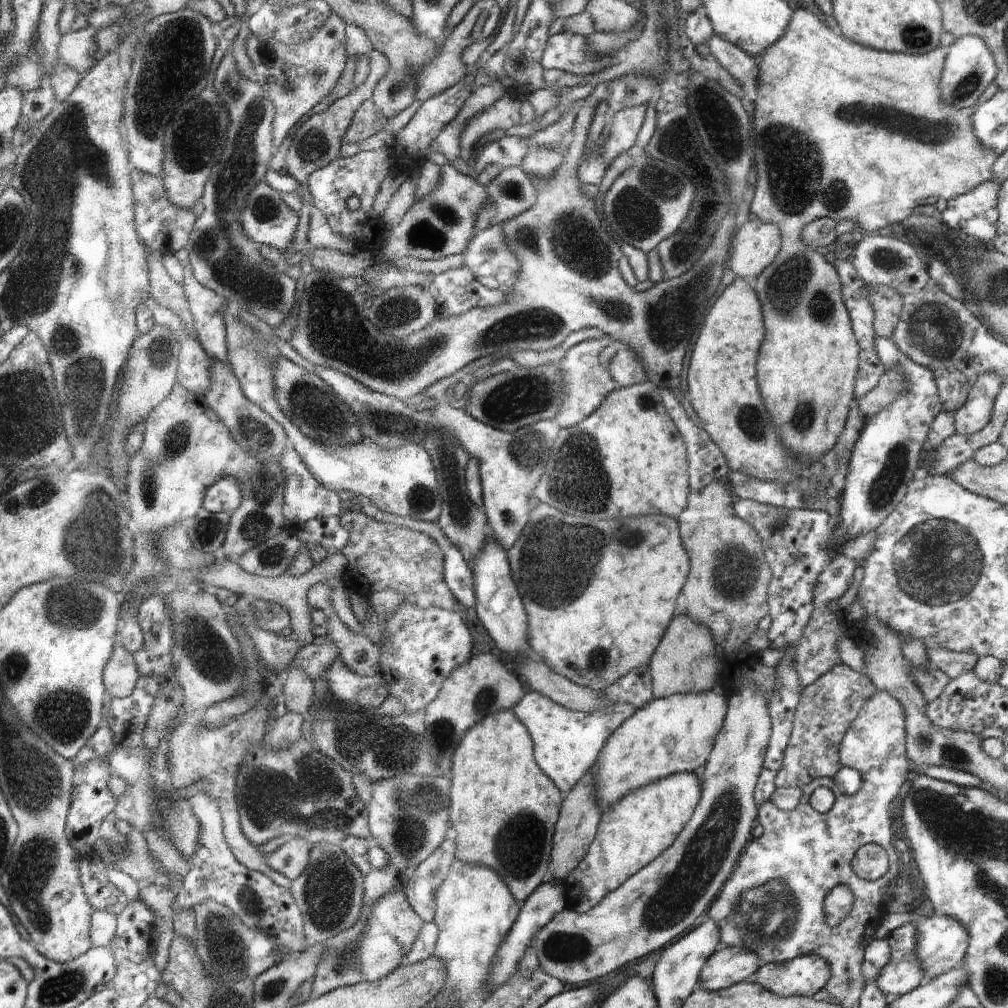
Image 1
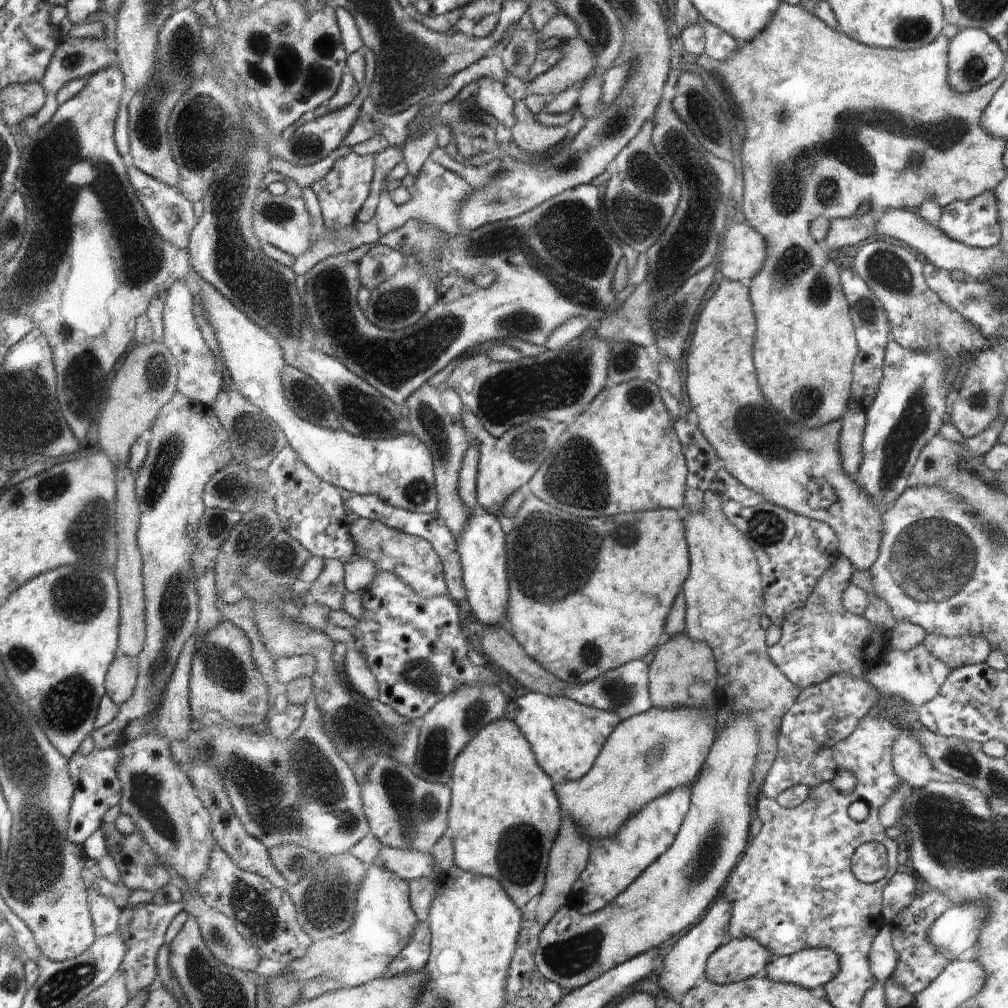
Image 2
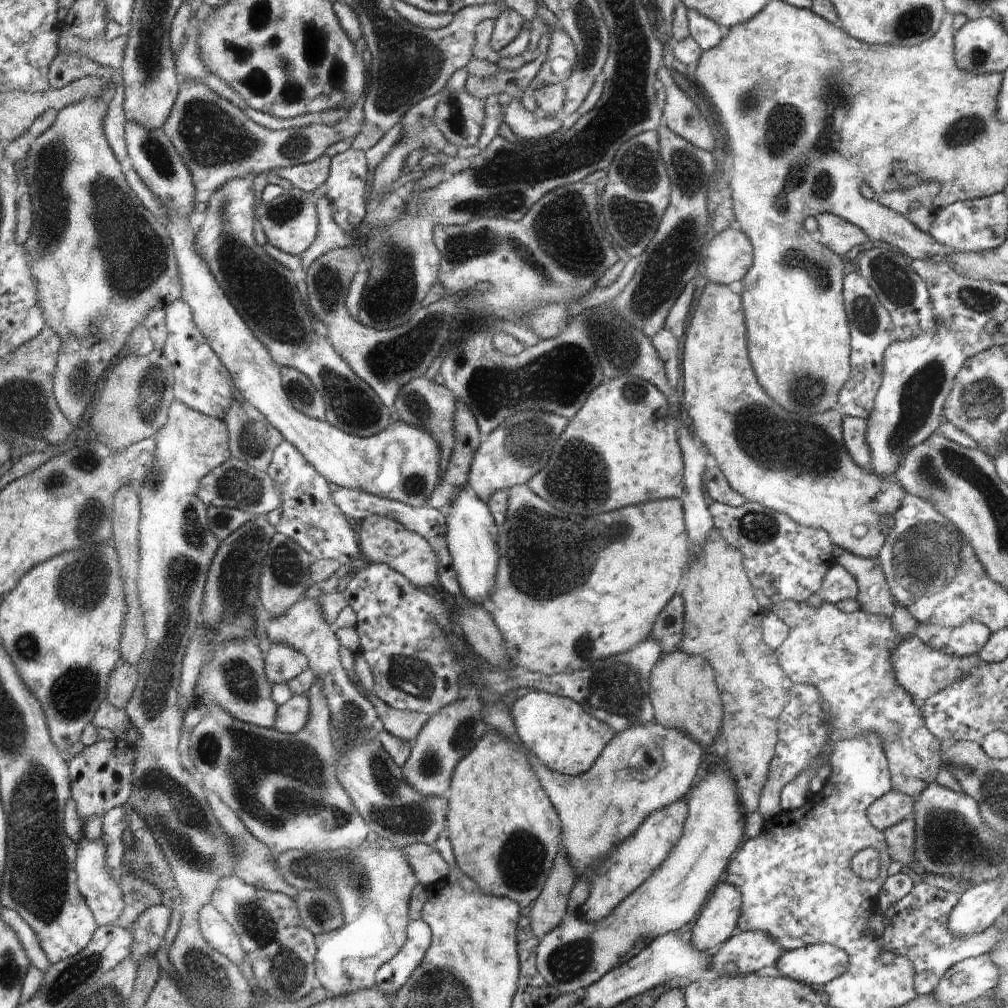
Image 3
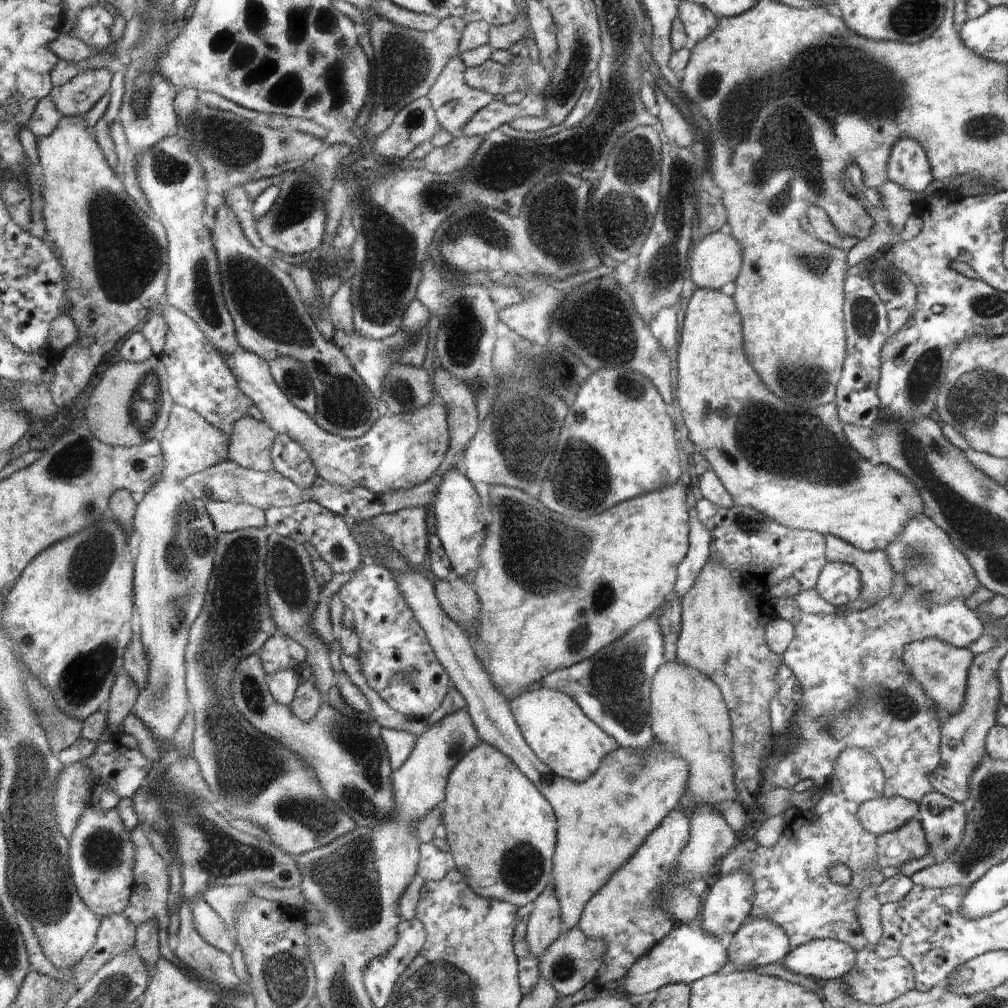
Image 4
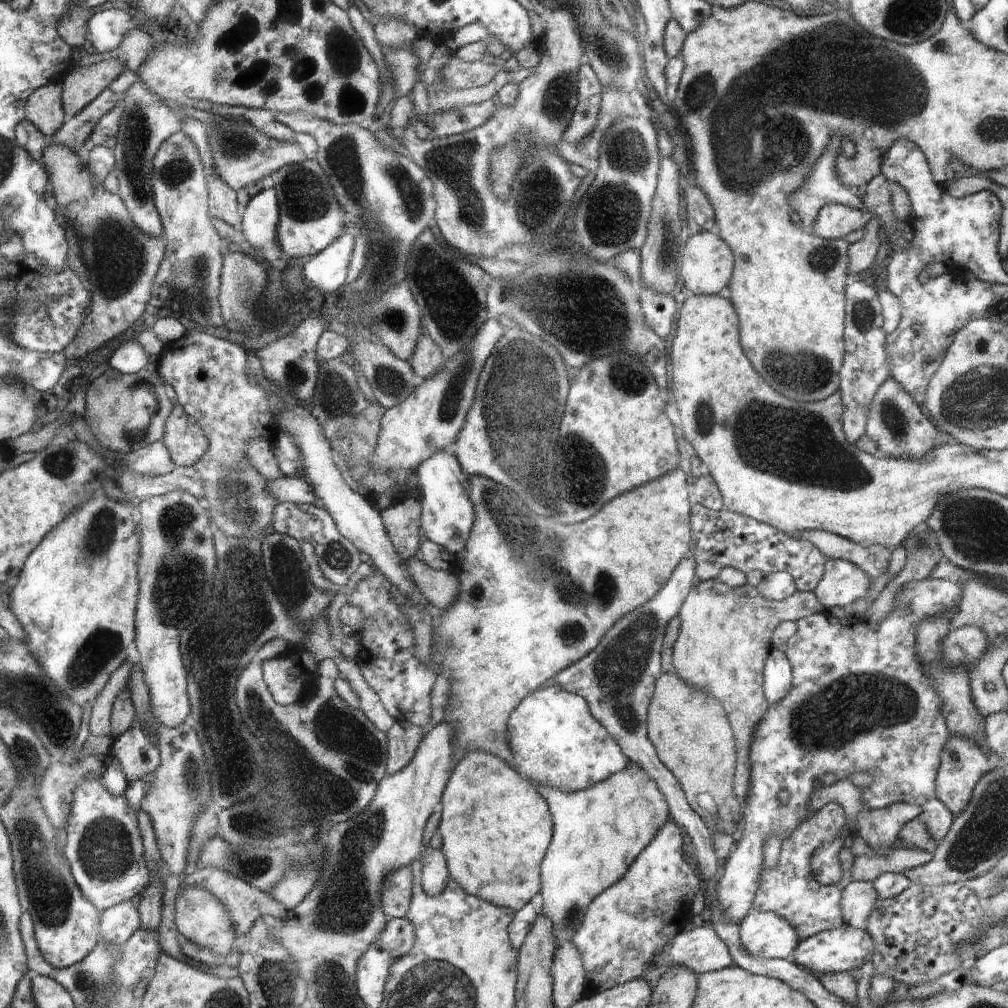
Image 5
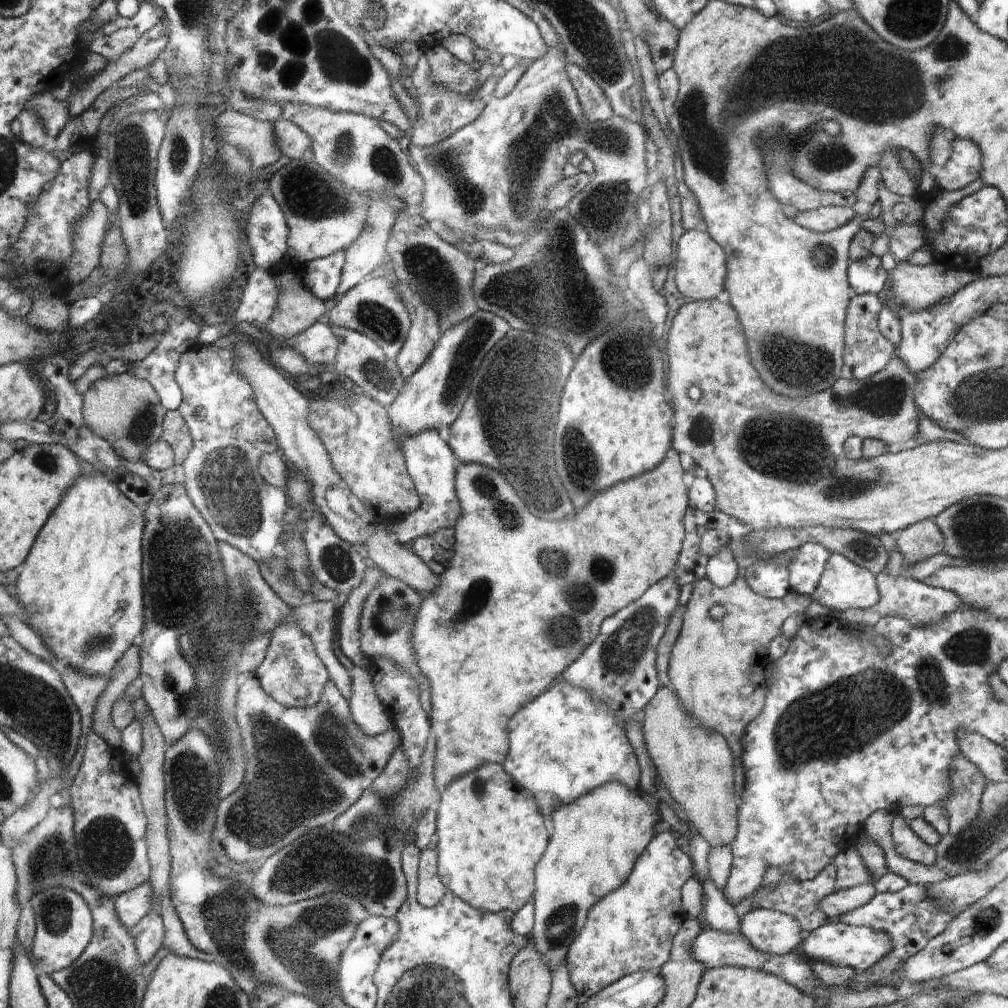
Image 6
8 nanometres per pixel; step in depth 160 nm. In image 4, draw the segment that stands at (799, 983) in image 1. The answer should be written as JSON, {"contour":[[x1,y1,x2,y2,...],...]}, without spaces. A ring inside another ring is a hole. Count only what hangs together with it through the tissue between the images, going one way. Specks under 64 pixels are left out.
{"contour":[[814,939,791,949,783,958,783,966,790,972,821,982,840,979,854,970,858,955,842,941]]}

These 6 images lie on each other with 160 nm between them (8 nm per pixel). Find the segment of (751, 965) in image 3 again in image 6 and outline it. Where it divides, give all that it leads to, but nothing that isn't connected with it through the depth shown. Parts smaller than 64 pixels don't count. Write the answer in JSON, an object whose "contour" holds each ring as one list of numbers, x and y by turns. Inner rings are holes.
{"contour":[[760,907,752,908,741,918,740,930,756,950,772,955,792,953,805,936,793,916]]}

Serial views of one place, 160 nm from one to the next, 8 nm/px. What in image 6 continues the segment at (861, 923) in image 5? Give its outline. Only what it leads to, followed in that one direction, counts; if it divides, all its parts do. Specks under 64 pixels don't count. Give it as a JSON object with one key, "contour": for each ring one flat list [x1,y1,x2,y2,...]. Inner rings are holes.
{"contour":[[872,883,835,890,821,902,819,907,830,920,838,921,842,914,852,912,852,910,868,904,876,893,876,887]]}

